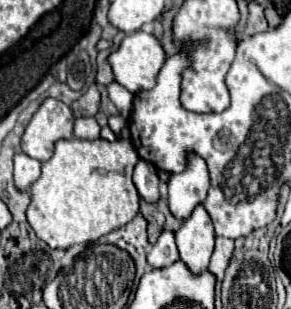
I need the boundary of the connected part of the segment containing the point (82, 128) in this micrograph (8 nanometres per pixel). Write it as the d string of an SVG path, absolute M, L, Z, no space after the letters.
M80 117L75 119L73 126L73 135L80 139L97 139L100 138L98 122L94 117Z

